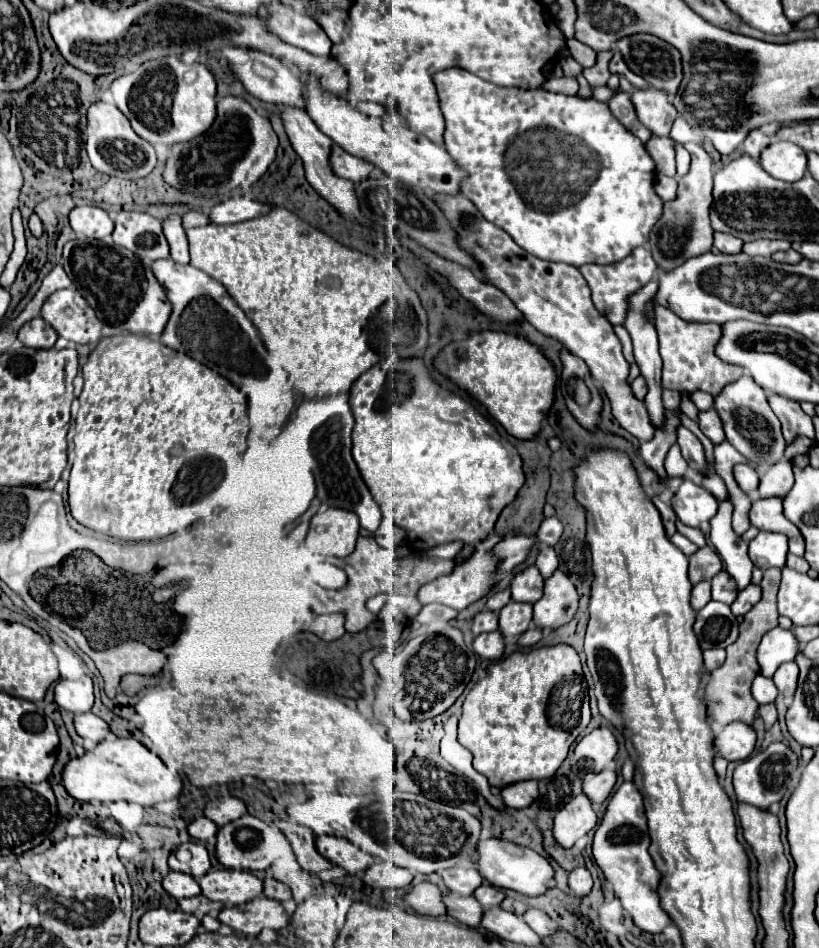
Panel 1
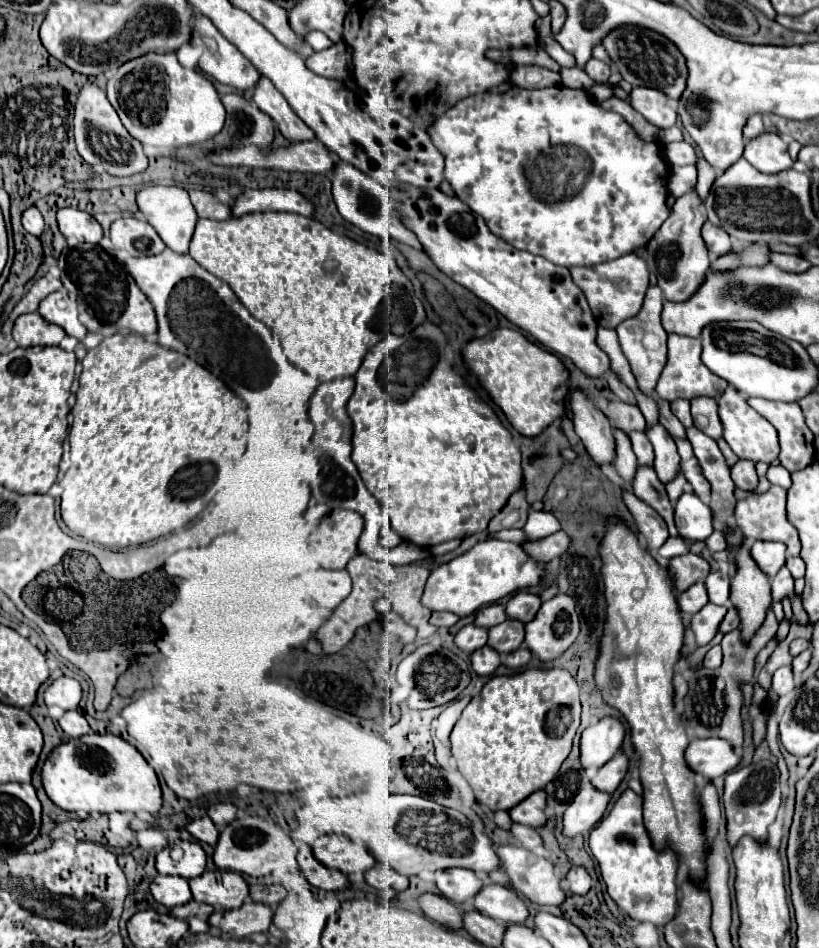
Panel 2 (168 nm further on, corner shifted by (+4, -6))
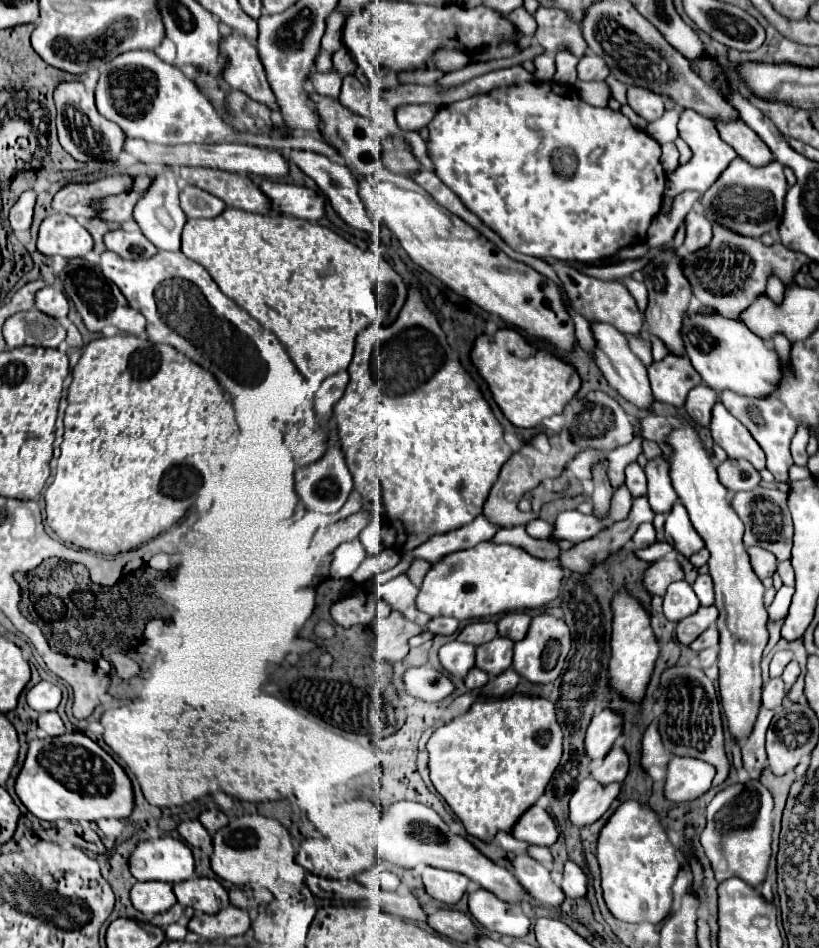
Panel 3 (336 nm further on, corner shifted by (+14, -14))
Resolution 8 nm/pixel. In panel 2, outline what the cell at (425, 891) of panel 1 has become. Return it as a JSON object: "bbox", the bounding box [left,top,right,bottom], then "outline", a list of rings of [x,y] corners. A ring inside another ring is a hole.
{"bbox":[420,892,462,930],"outline":[[[426,892],[420,896],[420,908],[430,920],[434,920],[442,926],[448,926],[454,930],[462,928],[462,912],[444,896]]]}

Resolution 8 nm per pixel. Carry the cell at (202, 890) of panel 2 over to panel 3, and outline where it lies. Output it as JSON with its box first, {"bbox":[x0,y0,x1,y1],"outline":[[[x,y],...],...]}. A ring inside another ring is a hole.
{"bbox":[174,878,230,914],"outline":[[[190,878],[178,882],[174,884],[174,894],[180,904],[204,914],[216,914],[230,904],[228,892],[212,878]]]}

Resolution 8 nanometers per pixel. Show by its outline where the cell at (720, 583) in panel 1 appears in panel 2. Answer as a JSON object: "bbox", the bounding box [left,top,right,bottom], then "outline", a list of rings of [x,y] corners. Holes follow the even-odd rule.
{"bbox":[706,572,730,604],"outline":[[[710,572],[706,578],[708,598],[712,604],[728,604],[730,600],[730,578],[724,572]]]}

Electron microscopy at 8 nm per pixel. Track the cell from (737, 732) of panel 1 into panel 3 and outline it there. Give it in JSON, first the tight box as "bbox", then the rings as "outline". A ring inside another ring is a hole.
{"bbox":[664,756,714,802],"outline":[[[674,756],[668,764],[664,796],[670,802],[688,802],[700,798],[704,792],[710,790],[714,768],[704,760],[696,758],[680,758]]]}

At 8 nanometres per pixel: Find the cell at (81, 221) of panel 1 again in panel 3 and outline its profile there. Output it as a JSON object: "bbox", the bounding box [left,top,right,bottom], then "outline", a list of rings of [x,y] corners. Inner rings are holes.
{"bbox":[36,214,92,258],"outline":[[[50,214],[40,224],[36,248],[44,256],[83,258],[92,250],[90,232],[68,214]]]}

